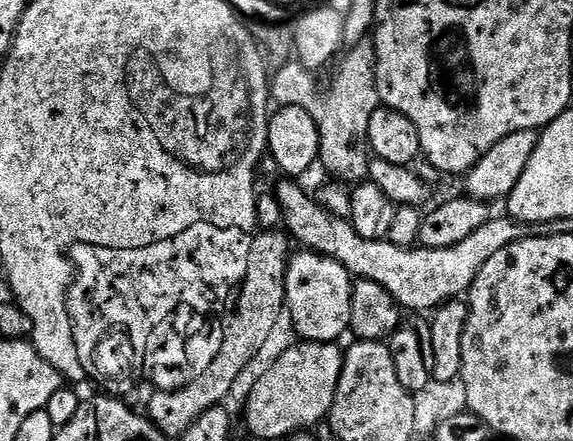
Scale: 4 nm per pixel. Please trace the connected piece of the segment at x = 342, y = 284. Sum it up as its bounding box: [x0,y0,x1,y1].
[285,249,354,343]

